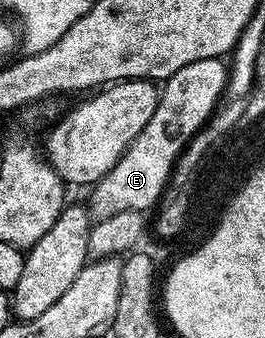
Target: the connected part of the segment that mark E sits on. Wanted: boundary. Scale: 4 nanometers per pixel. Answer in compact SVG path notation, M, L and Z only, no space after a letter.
M205 58L201 62L189 62L189 66L181 66L177 74L173 74L162 85L159 105L149 118L145 130L125 150L125 154L90 189L91 204L89 211L95 220L113 218L113 214L121 214L121 210L133 210L146 213L147 208L154 209L158 205L163 189L168 187L171 167L179 155L184 155L187 143L199 133L211 118L216 104L220 103L223 89L227 86L229 68L222 59Z

